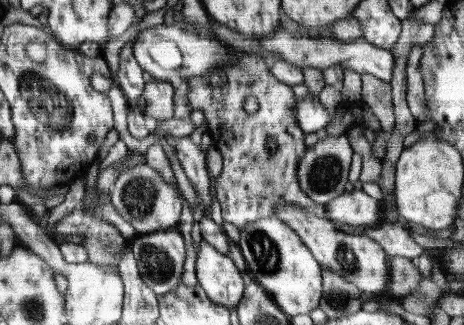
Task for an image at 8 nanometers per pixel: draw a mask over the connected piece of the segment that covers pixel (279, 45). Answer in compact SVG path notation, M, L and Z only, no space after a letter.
M280 28L275 34L250 38L257 39L260 45L268 51L281 53L284 58L283 61L293 64L293 66L300 68L301 71L305 67L317 67L318 69L325 70L333 65L341 64L343 70L348 68L359 75L367 73L377 76L381 81L390 82L396 67L394 65L396 58L391 50L381 49L361 37L353 41L314 39L303 37L300 33L291 34Z

